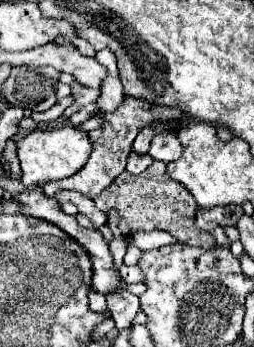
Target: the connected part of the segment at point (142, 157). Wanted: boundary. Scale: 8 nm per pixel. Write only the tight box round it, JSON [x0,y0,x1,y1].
[127,152,153,174]

